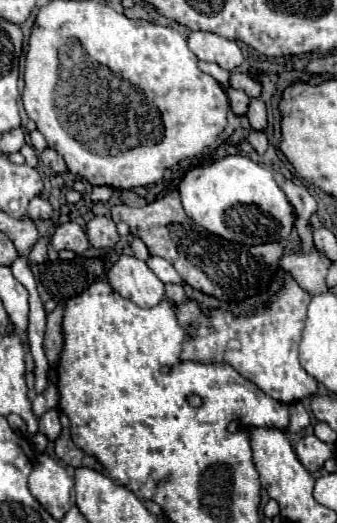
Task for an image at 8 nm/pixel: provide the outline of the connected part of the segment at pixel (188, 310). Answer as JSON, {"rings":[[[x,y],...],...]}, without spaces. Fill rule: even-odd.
{"rings":[[[287,274],[285,288],[273,298],[273,302],[265,308],[255,312],[253,316],[233,316],[231,312],[203,312],[197,302],[177,304],[177,318],[181,324],[197,324],[197,336],[189,338],[183,346],[181,360],[195,360],[195,362],[229,362],[241,376],[249,378],[257,384],[265,394],[271,398],[291,404],[301,398],[313,396],[317,392],[317,380],[309,376],[303,366],[299,364],[299,340],[301,330],[307,318],[307,306],[311,302],[311,294],[301,290],[299,284]],[[235,340],[239,342],[237,350],[231,350],[227,344]]]}

